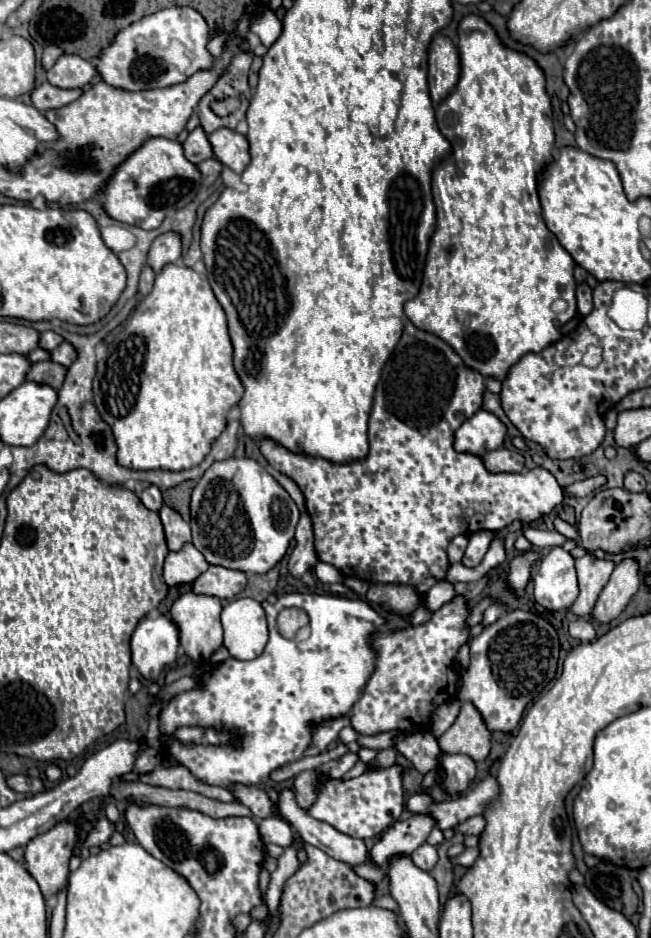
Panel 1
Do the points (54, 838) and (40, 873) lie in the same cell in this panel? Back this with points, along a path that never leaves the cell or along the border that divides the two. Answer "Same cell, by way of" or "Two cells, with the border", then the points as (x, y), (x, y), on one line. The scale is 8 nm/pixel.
Same cell, by way of (43, 854)

